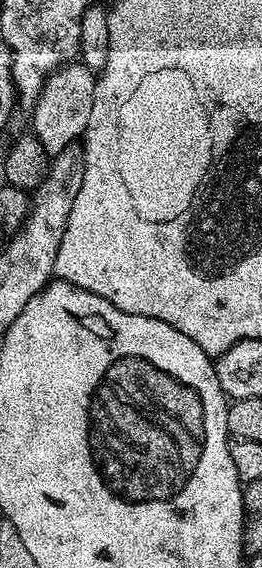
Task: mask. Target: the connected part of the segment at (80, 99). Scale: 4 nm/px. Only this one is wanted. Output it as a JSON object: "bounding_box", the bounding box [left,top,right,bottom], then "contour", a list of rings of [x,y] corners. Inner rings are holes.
{"bounding_box":[31,62,94,157],"contour":[[[70,62],[58,68],[46,80],[43,90],[37,95],[31,108],[33,111],[31,132],[50,157],[58,156],[64,148],[78,143],[84,137],[85,127],[93,109],[94,87],[94,73],[80,62]]]}

